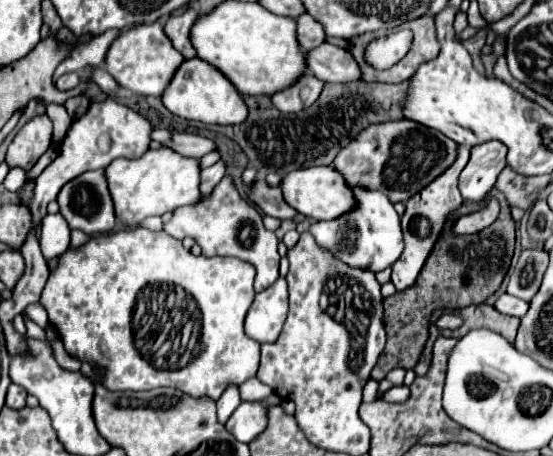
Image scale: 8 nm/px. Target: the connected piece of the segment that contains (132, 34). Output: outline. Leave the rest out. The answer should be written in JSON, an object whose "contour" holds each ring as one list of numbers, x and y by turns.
{"contour":[[160,23,138,25,124,31,110,45,108,55,106,55,108,73,118,81,120,87,126,87,134,91,136,95,154,95,154,97,162,97,176,69,182,65,182,61,184,61,182,53,174,49,172,41,166,37,164,27]]}

